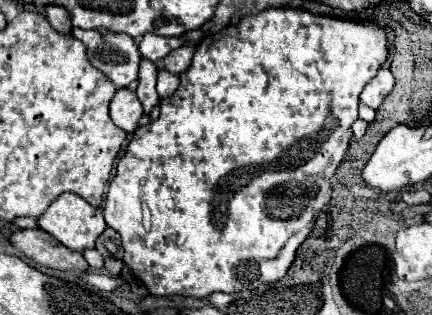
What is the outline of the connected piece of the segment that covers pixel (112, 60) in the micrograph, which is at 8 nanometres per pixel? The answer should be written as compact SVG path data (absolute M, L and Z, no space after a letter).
M73 28L71 36L87 48L87 60L117 88L127 88L139 76L139 46L129 34Z

